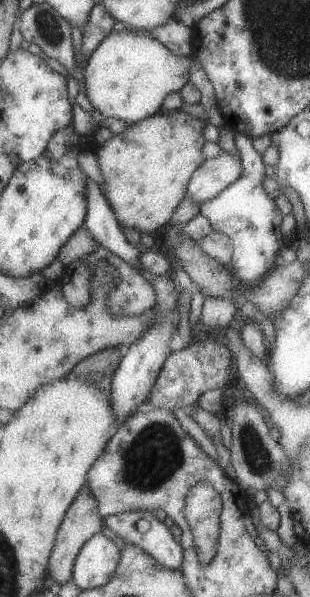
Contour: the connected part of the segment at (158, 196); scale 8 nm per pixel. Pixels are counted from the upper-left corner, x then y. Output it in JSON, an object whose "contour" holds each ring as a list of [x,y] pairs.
{"contour":[[[182,110],[162,112],[132,123],[126,132],[115,134],[103,145],[93,147],[100,170],[100,188],[112,207],[120,228],[138,231],[140,235],[152,234],[166,226],[182,199],[187,196],[188,183],[194,171],[205,161],[202,146],[206,142],[203,128],[206,122],[193,118]]]}

